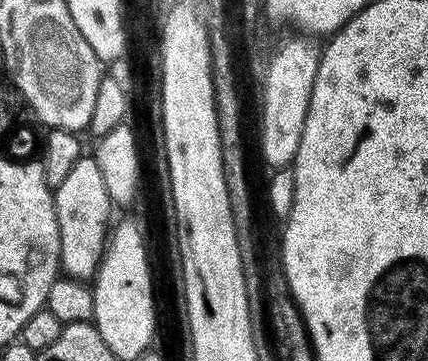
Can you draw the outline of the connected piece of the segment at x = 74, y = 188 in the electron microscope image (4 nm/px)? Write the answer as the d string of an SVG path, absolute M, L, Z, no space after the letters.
M93 156L79 157L76 167L68 171L68 177L64 179L64 183L57 185L53 194L54 215L60 241L58 260L61 272L75 281L89 282L97 274L98 264L106 251L108 230L112 225L112 202Z

